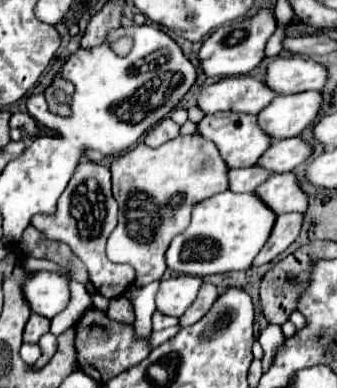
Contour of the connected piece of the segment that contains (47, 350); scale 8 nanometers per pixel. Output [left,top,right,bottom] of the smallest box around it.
[31,333,56,369]

